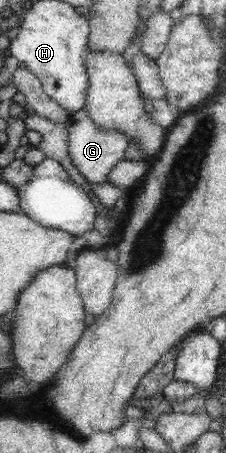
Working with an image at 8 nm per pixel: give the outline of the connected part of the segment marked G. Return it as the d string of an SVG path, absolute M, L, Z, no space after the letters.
M86 110L78 111L70 119L68 150L71 161L89 182L98 184L106 182L108 173L124 158L130 138L117 130L110 130L110 132L100 130Z

